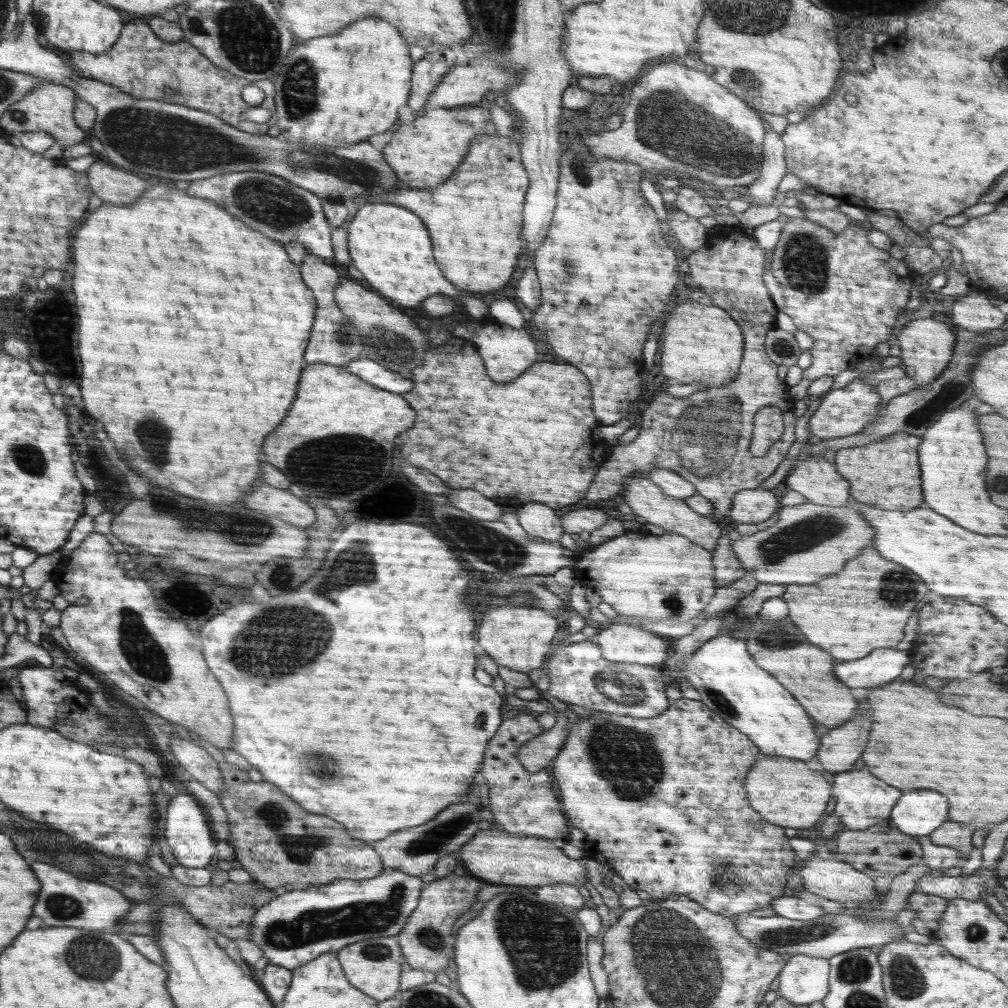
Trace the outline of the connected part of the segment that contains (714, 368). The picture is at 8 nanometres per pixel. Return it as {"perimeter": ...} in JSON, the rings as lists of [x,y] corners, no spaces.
{"perimeter":[[[693,300],[686,301],[684,304],[676,306],[674,312],[668,316],[666,332],[670,336],[664,336],[660,370],[667,378],[673,378],[680,384],[699,382],[705,389],[730,384],[737,378],[743,357],[744,337],[740,326],[720,307],[712,304],[700,304]]]}

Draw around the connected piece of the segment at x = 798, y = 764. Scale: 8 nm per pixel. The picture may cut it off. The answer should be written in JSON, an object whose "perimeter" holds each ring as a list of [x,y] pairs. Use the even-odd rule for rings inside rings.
{"perimeter":[[[761,753],[746,777],[745,790],[750,804],[770,824],[784,828],[810,828],[831,807],[833,786],[824,779],[823,772],[809,770],[802,760],[768,756]]]}

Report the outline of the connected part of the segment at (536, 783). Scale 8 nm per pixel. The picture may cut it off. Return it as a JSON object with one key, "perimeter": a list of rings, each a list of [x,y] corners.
{"perimeter":[[[520,712],[516,717],[502,721],[487,744],[479,772],[489,788],[490,810],[504,831],[522,836],[567,840],[570,830],[566,826],[563,810],[560,810],[561,802],[550,768],[530,775],[516,756],[523,744],[542,734],[544,730],[536,715],[529,712]]]}

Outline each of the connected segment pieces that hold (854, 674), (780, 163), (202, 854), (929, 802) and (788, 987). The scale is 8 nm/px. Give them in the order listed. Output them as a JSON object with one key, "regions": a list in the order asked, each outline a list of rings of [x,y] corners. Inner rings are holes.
{"regions":[[[[874,650],[860,660],[836,662],[833,673],[850,688],[876,688],[898,678],[902,668],[909,664],[910,656],[906,650]]],[[[765,121],[765,131],[763,140],[763,157],[765,159],[759,170],[760,176],[743,190],[746,197],[752,198],[750,206],[770,205],[775,198],[780,180],[788,172],[781,134],[776,133],[768,121]]],[[[181,789],[169,802],[166,816],[168,816],[166,828],[163,828],[166,834],[163,836],[170,845],[170,850],[176,856],[178,863],[188,868],[206,867],[206,864],[210,864],[210,860],[214,856],[214,840],[210,836],[210,828],[206,824],[206,818],[202,814],[200,806],[198,806],[198,801],[190,796],[190,793]]],[[[910,790],[903,793],[888,817],[896,828],[917,838],[929,836],[948,820],[949,800],[935,790]]],[[[791,955],[780,971],[778,996],[794,1005],[822,1002],[829,990],[829,959]]]]}

